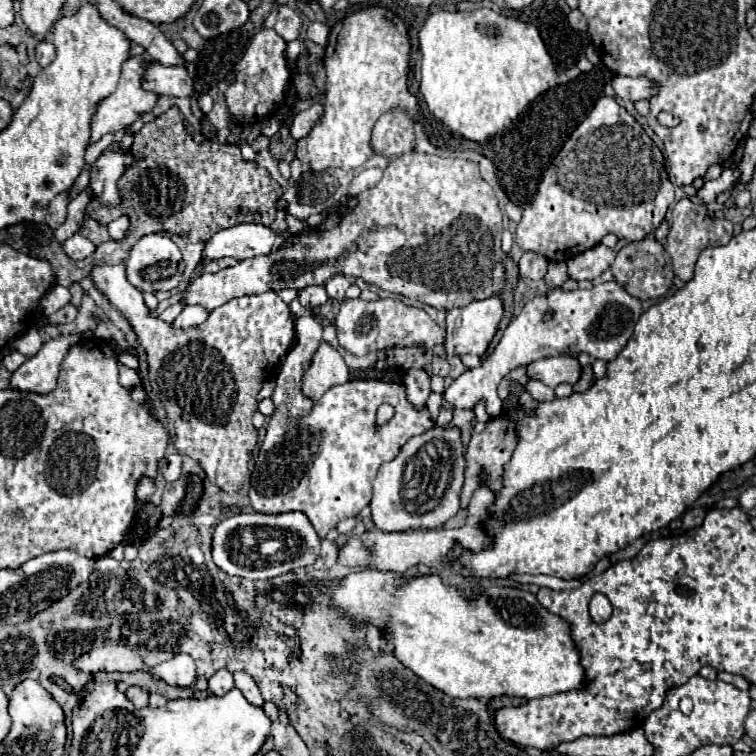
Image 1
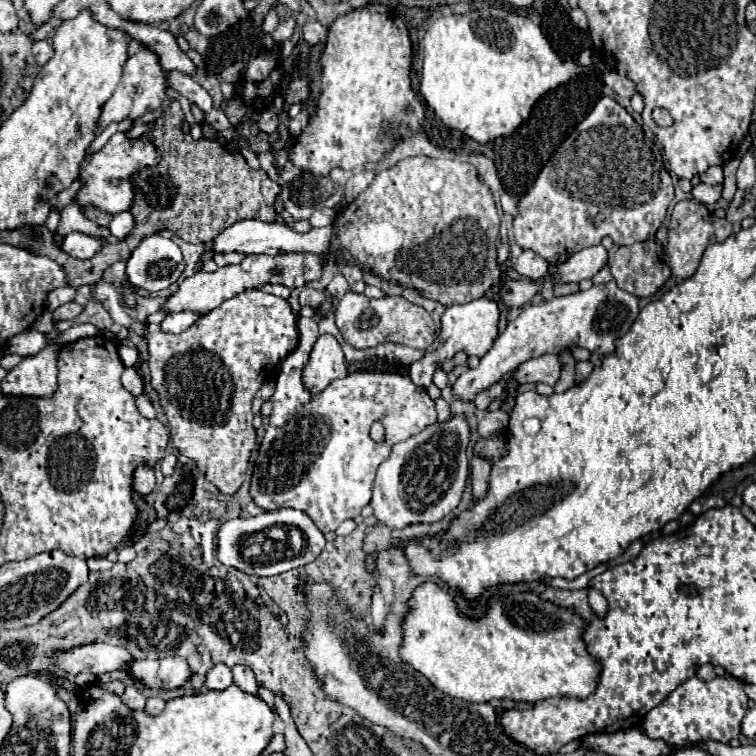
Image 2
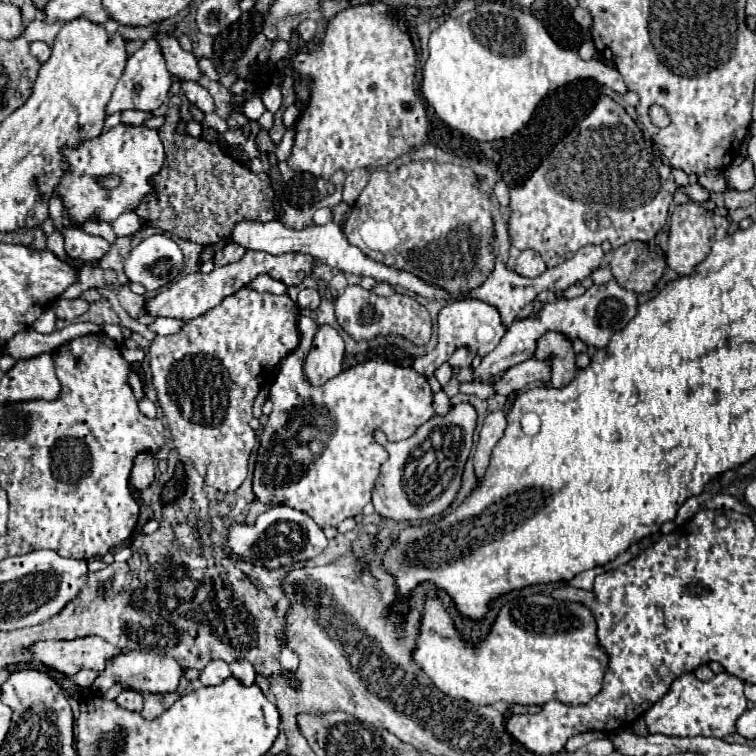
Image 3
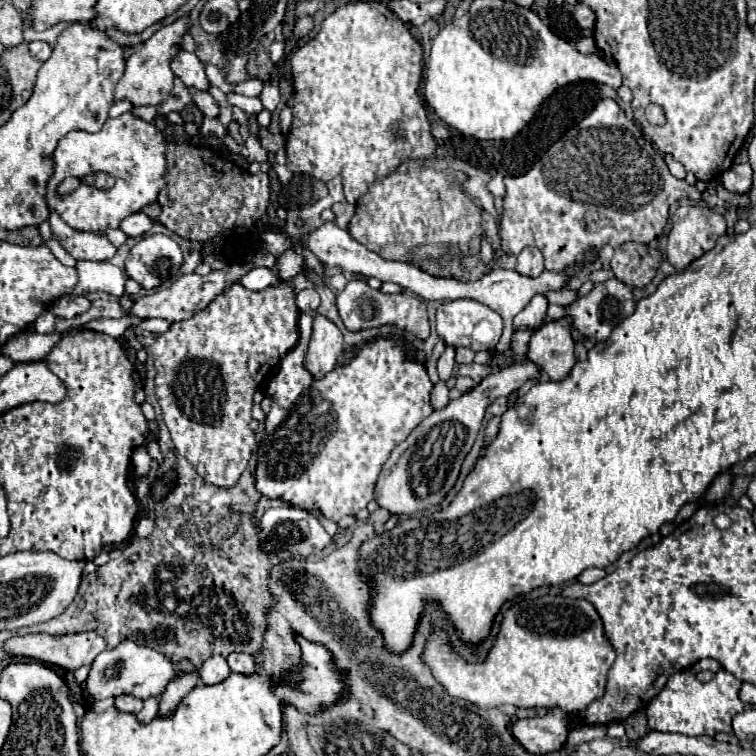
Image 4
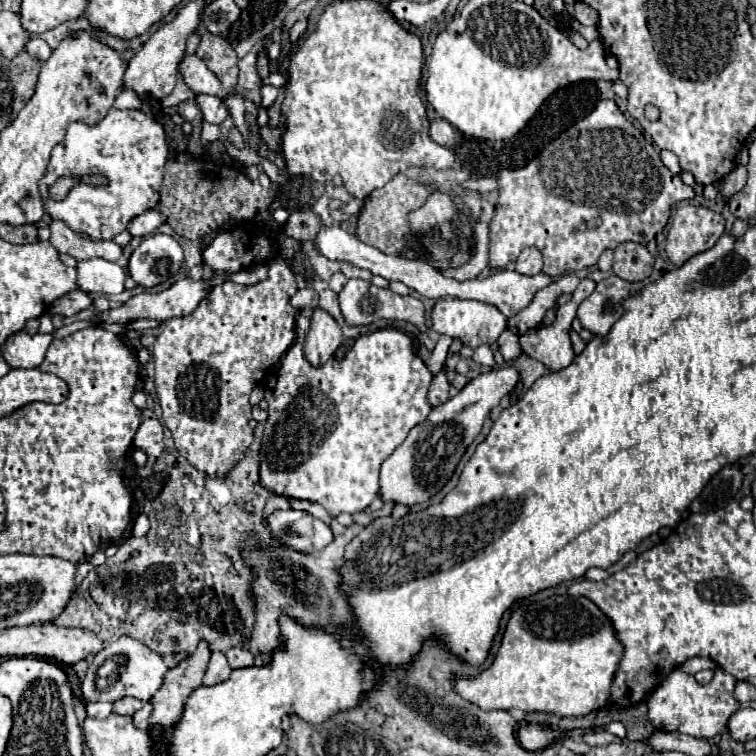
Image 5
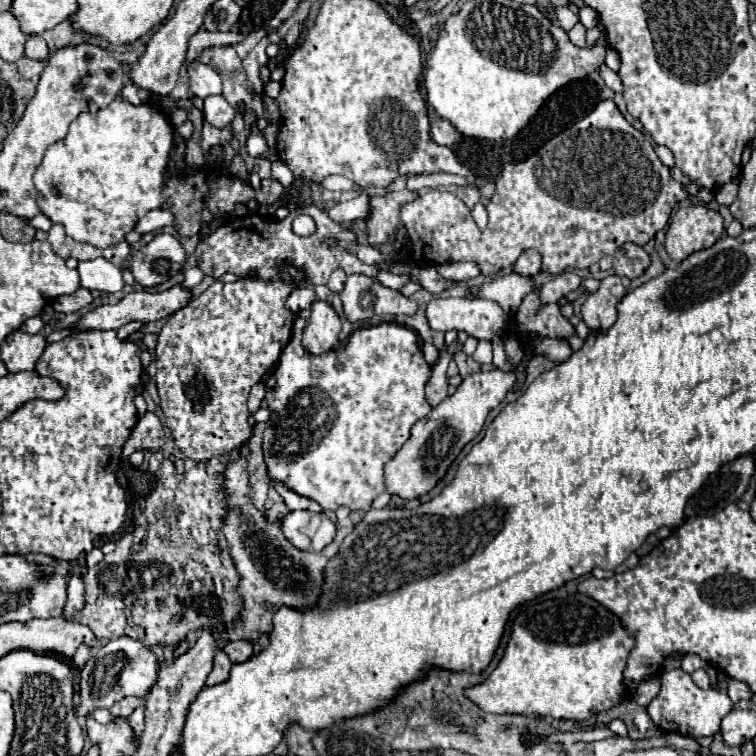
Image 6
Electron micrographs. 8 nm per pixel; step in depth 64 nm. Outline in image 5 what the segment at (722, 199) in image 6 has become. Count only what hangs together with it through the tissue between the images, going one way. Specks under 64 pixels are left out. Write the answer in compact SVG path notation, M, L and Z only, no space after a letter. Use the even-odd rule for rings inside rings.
M736 166L736 168L734 168L728 176L724 176L722 182L720 182L720 194L722 194L722 198L726 200L728 196L740 192L740 190L744 188L746 180L748 180L748 170L746 170L746 166Z

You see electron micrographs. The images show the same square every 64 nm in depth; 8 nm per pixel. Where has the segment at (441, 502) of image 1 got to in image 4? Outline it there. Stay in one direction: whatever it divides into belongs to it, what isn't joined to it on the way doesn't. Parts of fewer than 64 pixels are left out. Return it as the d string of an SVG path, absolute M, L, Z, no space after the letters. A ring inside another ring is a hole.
M530 360L510 364L490 374L474 390L462 394L456 400L450 400L446 408L434 410L410 432L404 442L400 442L392 450L390 458L382 466L374 498L378 506L386 508L394 516L414 516L422 510L440 506L440 502L446 498L446 494L454 488L458 480L460 466L476 440L488 402L498 396L508 396L510 392L518 390L526 380L540 378L540 374L542 368Z

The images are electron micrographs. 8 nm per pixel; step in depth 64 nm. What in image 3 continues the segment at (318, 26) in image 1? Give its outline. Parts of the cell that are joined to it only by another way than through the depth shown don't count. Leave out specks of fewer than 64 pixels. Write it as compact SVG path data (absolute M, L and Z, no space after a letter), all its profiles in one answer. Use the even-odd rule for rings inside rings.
M304 20L300 26L298 26L298 34L300 34L300 38L302 40L306 40L306 42L310 42L314 36L316 36L316 32L318 32L318 24L314 22L314 20Z

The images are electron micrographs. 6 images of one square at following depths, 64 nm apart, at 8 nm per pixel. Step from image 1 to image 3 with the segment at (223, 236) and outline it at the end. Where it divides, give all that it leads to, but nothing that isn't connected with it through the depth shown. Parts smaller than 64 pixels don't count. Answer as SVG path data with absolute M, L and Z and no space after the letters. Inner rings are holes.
M274 220L274 222L240 222L236 224L236 228L230 232L230 238L228 242L232 244L238 244L246 250L260 250L260 252L268 252L268 254L286 254L286 252L304 252L304 254L312 254L314 258L322 260L324 264L332 266L332 268L338 268L342 272L352 272L352 274L362 274L362 276L370 276L378 282L388 282L388 284L398 284L398 286L404 286L406 290L410 292L416 292L420 296L426 296L426 298L450 298L448 292L436 288L436 286L430 286L426 284L424 280L416 278L414 274L408 274L408 272L398 272L396 268L390 268L390 266L384 266L380 262L374 262L370 260L368 256L364 256L356 246L350 246L346 236L342 234L340 230L340 224L336 222L330 222L330 224L324 224L324 226L308 226L308 228L302 228L302 230L292 230L292 228L286 228L280 220Z

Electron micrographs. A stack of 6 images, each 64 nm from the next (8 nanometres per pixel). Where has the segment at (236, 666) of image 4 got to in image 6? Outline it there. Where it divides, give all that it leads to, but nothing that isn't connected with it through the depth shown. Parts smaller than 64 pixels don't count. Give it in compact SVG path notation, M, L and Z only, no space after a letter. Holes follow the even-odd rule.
M244 640L228 642L224 646L224 652L232 660L232 664L242 664L244 660L250 660L252 658L252 644L250 642L244 642Z

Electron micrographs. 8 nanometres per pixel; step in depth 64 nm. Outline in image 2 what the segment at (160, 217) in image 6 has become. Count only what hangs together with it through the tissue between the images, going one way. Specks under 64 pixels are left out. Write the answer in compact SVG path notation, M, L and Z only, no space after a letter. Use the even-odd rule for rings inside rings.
M120 212L120 214L116 214L114 220L110 222L108 230L110 230L110 234L112 234L114 238L122 240L122 238L132 230L132 226L134 226L132 214L130 214L130 212Z

